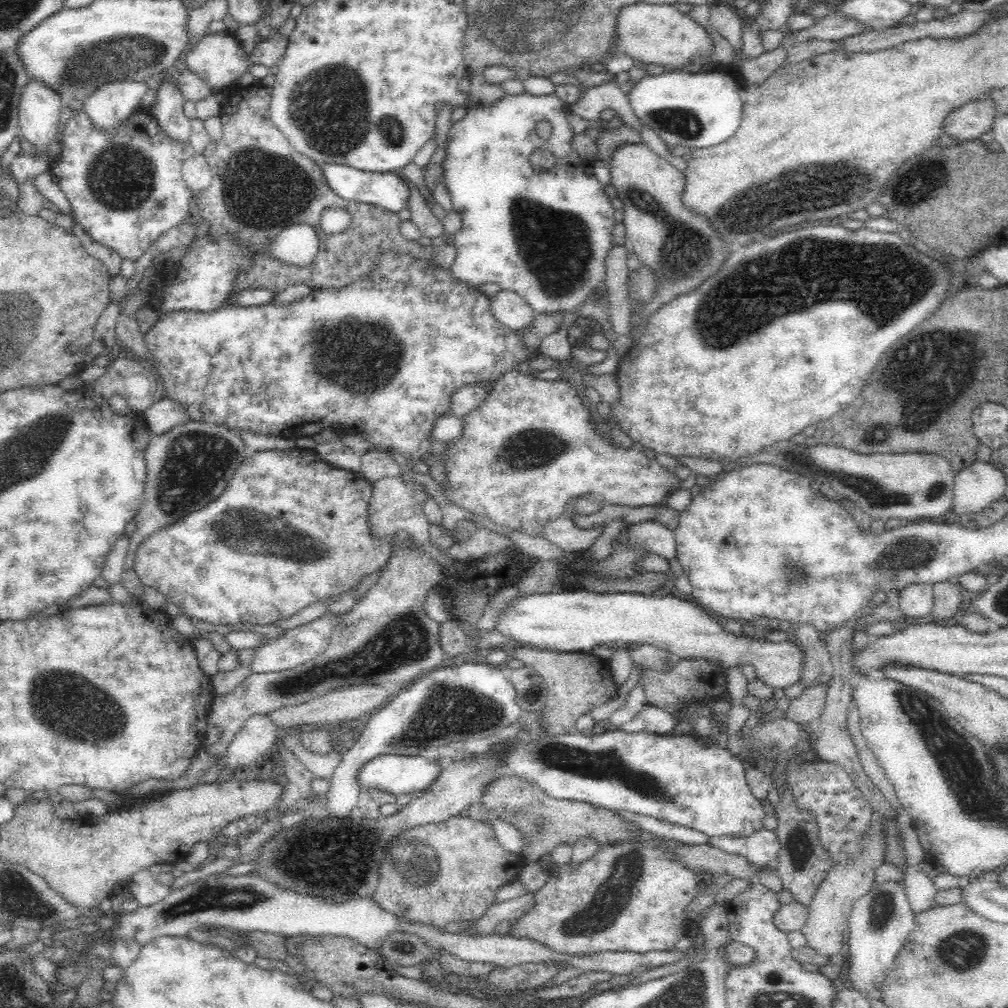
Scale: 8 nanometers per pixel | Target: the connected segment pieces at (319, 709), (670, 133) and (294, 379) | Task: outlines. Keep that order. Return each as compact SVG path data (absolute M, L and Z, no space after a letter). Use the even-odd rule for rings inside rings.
M362 684L361 686L348 686L334 692L328 692L314 700L297 704L296 706L283 706L269 715L278 729L298 727L306 724L344 724L344 722L361 722L368 714L384 705L392 696L384 686L378 684Z
M722 71L647 75L632 89L628 100L642 124L653 129L666 144L692 150L709 148L728 141L740 128L743 104L738 83Z
M376 246L376 250L372 250L372 254L369 255L369 264L366 270L362 270L355 278L350 278L344 286L320 286L320 288L311 287L311 292L307 296L290 302L289 304L279 304L275 301L267 302L266 304L260 304L258 306L240 306L238 304L230 304L227 307L224 307L220 310L215 310L211 313L176 313L174 317L168 317L167 320L159 317L159 321L144 335L144 340L146 343L147 350L152 355L149 360L151 362L148 366L153 370L155 378L159 378L162 381L162 384L165 388L166 397L168 400L172 401L172 404L176 405L176 408L180 409L180 416L183 420L188 422L200 422L206 425L214 425L219 427L224 427L225 429L238 430L239 432L254 432L256 434L265 434L278 436L278 438L302 438L305 436L313 436L314 434L320 434L322 430L330 429L334 432L337 432L339 436L343 438L348 435L356 435L362 437L370 446L378 449L380 452L384 452L390 457L398 459L403 466L403 469L413 467L419 462L424 462L426 458L430 458L432 452L436 452L440 448L440 442L438 438L435 438L435 424L439 421L440 417L446 417L449 414L453 414L453 398L454 394L458 393L460 389L467 388L468 385L477 385L484 384L484 382L495 383L499 381L500 378L506 373L510 373L511 370L524 370L528 368L528 362L532 358L536 358L538 355L542 355L537 349L532 350L530 346L526 346L524 342L523 331L512 330L508 326L504 326L496 315L492 312L491 302L493 297L489 298L478 289L479 285L474 282L468 282L467 279L458 278L452 267L444 268L444 266L438 266L432 262L431 257L427 258L418 258L414 254L408 254L404 250L395 250L395 247L392 246Z

